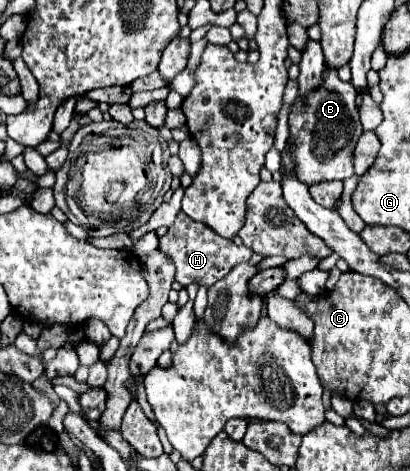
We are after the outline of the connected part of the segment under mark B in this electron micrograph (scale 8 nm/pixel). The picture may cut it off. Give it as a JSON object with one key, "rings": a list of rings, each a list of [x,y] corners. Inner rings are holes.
{"rings":[[[326,72],[324,86],[314,90],[306,100],[296,98],[290,114],[290,140],[296,142],[292,154],[298,162],[296,176],[304,184],[312,186],[324,180],[344,180],[354,176],[352,150],[362,134],[362,124],[358,118],[356,90],[352,84],[342,82],[338,72]],[[304,126],[312,126],[312,132]]]}

